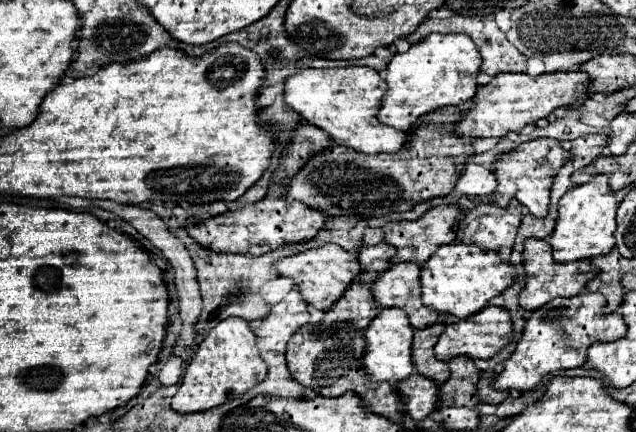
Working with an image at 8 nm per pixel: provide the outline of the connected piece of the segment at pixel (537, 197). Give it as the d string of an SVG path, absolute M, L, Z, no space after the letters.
M536 139L522 143L516 151L504 153L500 161L496 161L496 179L498 187L492 195L498 207L508 207L512 199L518 199L528 211L536 217L546 217L550 209L550 189L552 179L558 175L560 167L564 167L572 159L572 153L562 149L560 141L556 139Z

